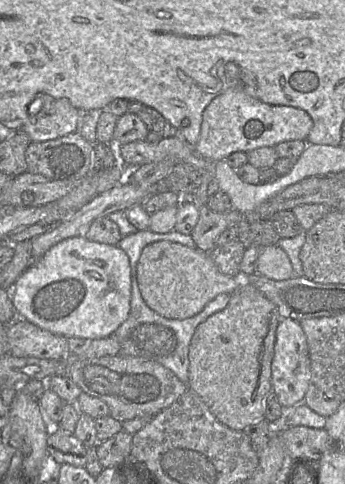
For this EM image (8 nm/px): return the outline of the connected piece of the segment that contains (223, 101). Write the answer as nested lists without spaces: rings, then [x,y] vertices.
[[[242,86],[230,88],[214,98],[203,111],[200,137],[194,151],[209,161],[223,161],[234,152],[275,147],[290,140],[307,140],[312,127],[310,115],[301,108],[271,105],[248,95]]]

